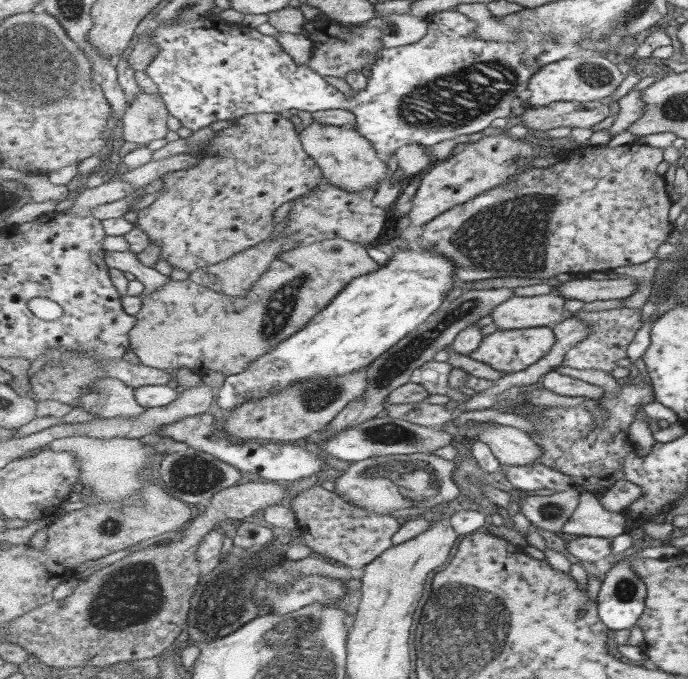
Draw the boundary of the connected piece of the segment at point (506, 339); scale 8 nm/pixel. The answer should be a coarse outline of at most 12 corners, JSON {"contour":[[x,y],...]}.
{"contour":[[552,326],[498,329],[470,358],[507,375],[552,353]]}

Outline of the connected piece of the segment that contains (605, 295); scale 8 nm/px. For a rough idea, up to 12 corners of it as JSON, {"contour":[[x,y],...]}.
{"contour":[[632,277],[572,279],[552,293],[567,299],[620,302],[636,292]]}

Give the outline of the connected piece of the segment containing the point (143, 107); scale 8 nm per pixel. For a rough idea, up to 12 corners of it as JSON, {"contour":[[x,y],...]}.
{"contour":[[141,92],[125,114],[125,140],[141,147],[170,134],[160,92]]}

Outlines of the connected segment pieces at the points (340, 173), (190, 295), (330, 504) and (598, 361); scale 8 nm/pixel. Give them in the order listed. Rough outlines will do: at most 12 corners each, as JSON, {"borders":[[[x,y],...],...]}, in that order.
{"borders":[[[314,122],[303,146],[328,182],[380,188],[388,163],[353,126]],[[336,238],[246,296],[191,278],[145,298],[142,364],[248,372],[380,267]],[[320,483],[290,501],[314,554],[366,568],[398,518]],[[640,308],[579,313],[593,333],[568,367],[612,376],[642,326]]]}

